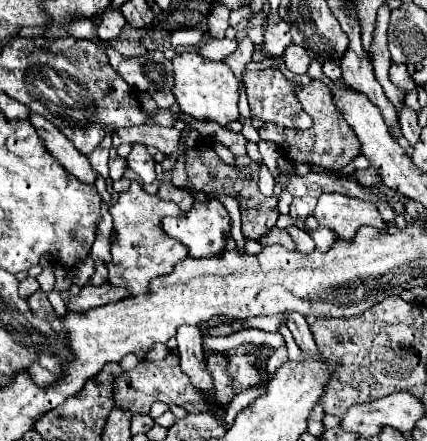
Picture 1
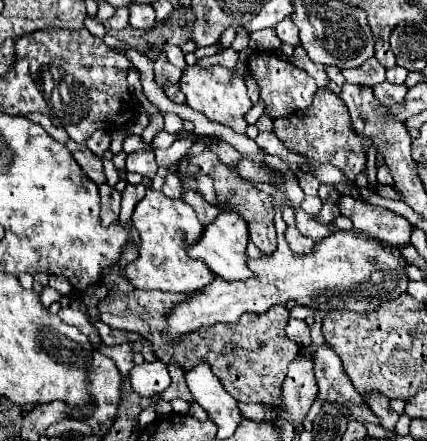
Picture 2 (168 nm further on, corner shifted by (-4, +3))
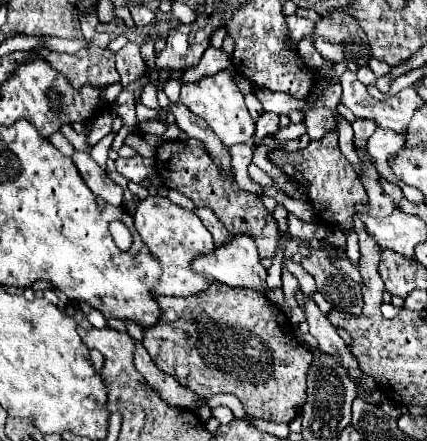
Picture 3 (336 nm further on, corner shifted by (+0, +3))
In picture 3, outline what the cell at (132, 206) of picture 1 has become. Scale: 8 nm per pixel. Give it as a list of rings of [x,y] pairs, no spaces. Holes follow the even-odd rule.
[[[147,196],[139,202],[135,218],[135,228],[145,242],[145,246],[151,250],[155,258],[159,258],[163,266],[163,274],[159,284],[155,286],[155,296],[193,296],[209,288],[213,282],[205,274],[197,274],[191,270],[191,262],[197,256],[213,254],[215,244],[211,232],[203,226],[199,216],[191,210],[185,210],[177,204],[173,204],[169,198],[161,196]]]

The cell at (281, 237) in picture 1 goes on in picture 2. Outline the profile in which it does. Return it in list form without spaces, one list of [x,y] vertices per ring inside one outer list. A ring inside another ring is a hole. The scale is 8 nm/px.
[[[289,226],[289,228],[287,228],[287,232],[285,232],[285,236],[287,236],[287,242],[289,242],[291,250],[295,250],[295,252],[299,252],[299,254],[303,254],[303,252],[311,250],[311,246],[315,244],[311,238],[303,236],[295,226]]]

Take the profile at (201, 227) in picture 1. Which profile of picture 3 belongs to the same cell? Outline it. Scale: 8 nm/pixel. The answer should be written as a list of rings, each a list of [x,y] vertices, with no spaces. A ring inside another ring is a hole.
[[[245,234],[233,236],[227,246],[217,248],[207,258],[195,258],[191,268],[231,288],[253,288],[267,294],[267,270],[259,262],[255,242]]]

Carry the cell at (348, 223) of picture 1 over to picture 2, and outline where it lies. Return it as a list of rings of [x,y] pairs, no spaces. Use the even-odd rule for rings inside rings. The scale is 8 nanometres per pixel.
[[[345,194],[337,200],[337,208],[353,222],[355,230],[375,234],[375,238],[383,238],[383,242],[393,246],[405,246],[409,242],[411,224],[403,216],[383,206],[375,206]]]

